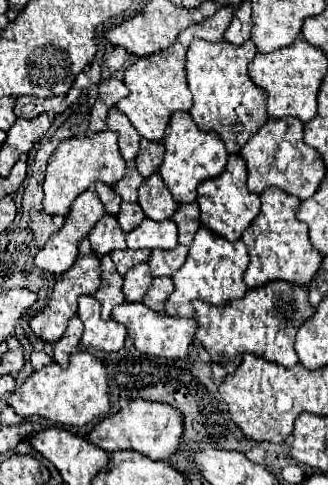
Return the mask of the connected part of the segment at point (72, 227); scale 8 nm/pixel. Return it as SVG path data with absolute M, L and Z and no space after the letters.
M88 189L88 191L80 193L80 197L72 203L70 213L66 215L62 229L60 229L56 235L52 235L52 237L46 241L46 245L36 253L34 265L36 265L38 269L46 271L46 273L52 273L52 275L62 275L64 271L68 271L68 269L72 267L72 263L76 261L80 239L84 239L84 237L90 233L90 229L98 223L98 219L102 219L102 217L104 217L104 209L102 209L102 203L100 203L96 191L94 191L94 189Z

